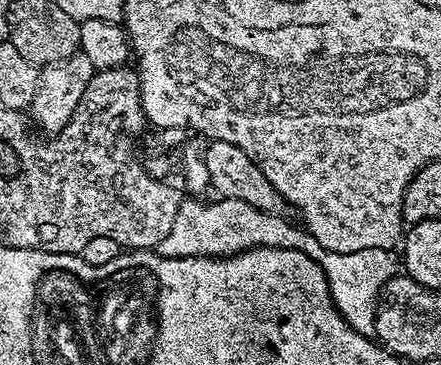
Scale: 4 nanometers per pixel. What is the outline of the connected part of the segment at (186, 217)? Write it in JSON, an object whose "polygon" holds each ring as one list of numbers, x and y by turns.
{"polygon":[[223,197,214,202,214,205,204,205,201,201,182,200,179,215,175,215,175,223,171,226,171,231,167,231,167,239,163,239,159,247,161,256,228,257,254,247,298,249,321,264,329,280,333,302,337,304,337,309,347,319,350,327,366,335,376,330,381,290,399,273,399,257,398,254,396,257,396,252,376,248,336,253,324,249,304,228,296,229,295,226,288,225,284,216,265,213,251,207,251,203,243,203,243,199]]}

